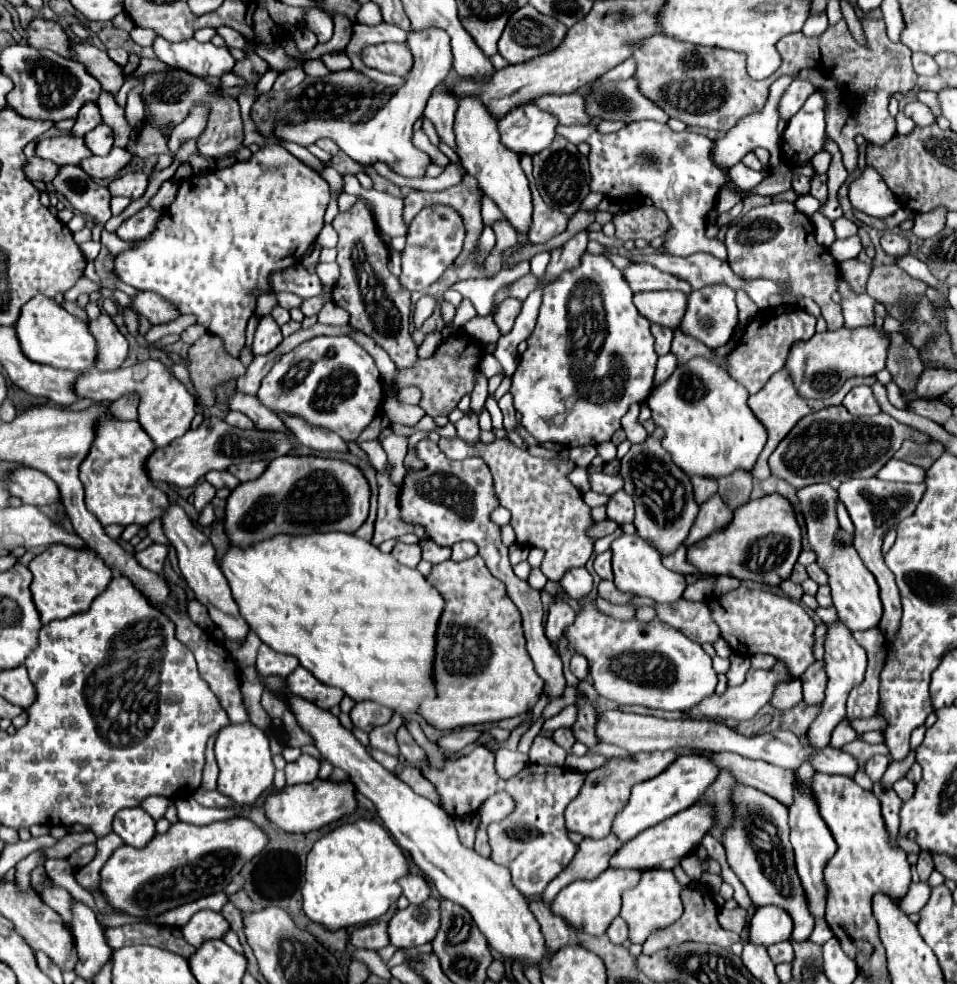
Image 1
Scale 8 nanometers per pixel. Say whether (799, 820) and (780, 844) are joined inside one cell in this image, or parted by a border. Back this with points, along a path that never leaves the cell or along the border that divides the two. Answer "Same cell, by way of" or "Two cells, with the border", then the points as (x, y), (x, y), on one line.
Two cells, with the border (789, 809), (790, 842), (795, 852), (796, 870), (799, 874), (801, 885), (804, 886), (806, 896), (808, 897), (810, 912), (814, 917)

